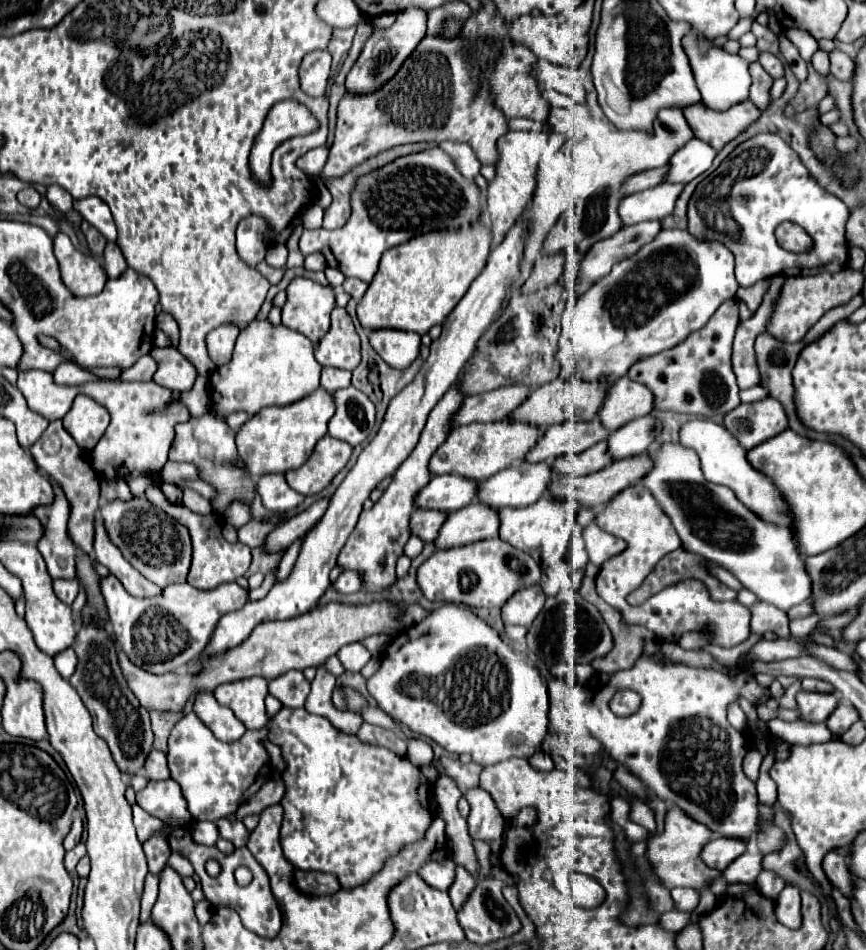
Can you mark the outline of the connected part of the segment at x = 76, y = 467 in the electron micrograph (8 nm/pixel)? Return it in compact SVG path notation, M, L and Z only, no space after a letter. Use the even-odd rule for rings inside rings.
M61 421L49 423L41 439L31 447L31 455L39 469L47 473L65 493L71 513L69 513L69 523L67 523L67 533L69 539L75 543L77 549L81 549L85 555L93 557L93 517L97 511L97 501L99 501L99 477L91 469L85 453L77 447L73 437L63 429ZM54 443L58 443L59 448L54 448Z

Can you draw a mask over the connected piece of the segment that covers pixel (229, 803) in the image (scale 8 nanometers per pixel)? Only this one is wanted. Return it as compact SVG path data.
M191 711L175 723L169 735L169 769L171 779L181 785L195 821L217 821L233 815L241 803L253 797L269 779L269 753L265 749L269 727L245 731L239 741L219 741L213 731Z

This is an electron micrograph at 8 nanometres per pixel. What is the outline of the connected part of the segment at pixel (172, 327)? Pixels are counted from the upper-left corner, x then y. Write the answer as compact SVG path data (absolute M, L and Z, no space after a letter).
M159 313L159 315L157 315L157 325L171 337L173 345L177 345L177 331L179 331L177 321L175 321L169 313Z

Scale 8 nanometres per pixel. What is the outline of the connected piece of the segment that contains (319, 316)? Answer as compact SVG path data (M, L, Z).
M297 277L287 287L287 303L283 305L283 325L296 330L318 343L330 327L331 311L335 309L335 291L333 287L323 287L311 279Z

